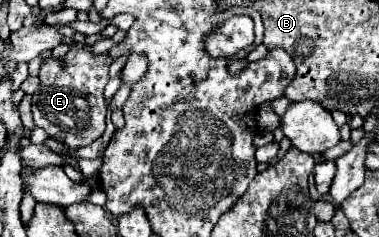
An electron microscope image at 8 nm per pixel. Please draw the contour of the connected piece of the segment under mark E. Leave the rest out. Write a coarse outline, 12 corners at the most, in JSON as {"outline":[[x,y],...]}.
{"outline":[[84,35],[40,69],[32,117],[68,147],[104,133],[112,59]]}

